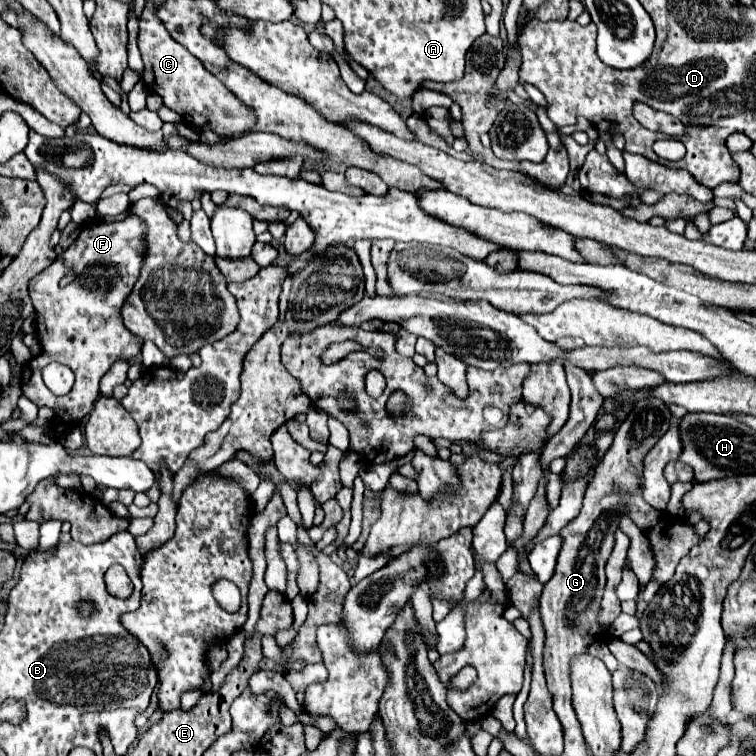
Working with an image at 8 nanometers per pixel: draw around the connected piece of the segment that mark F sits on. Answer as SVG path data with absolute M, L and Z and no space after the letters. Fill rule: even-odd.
M128 215L114 223L94 219L82 225L76 241L28 285L36 309L36 335L42 353L22 367L20 385L22 393L34 405L46 405L56 411L54 431L58 435L60 429L74 425L90 413L90 407L100 395L98 383L102 375L116 361L134 361L142 351L142 339L126 329L120 315L122 305L126 303L126 297L130 297L138 273L142 271L142 257L146 257L142 237L146 237L146 225L142 225L140 217ZM68 271L74 271L74 281L60 287L58 281ZM52 361L68 365L76 375L76 383L68 395L56 397L42 381L42 369Z

